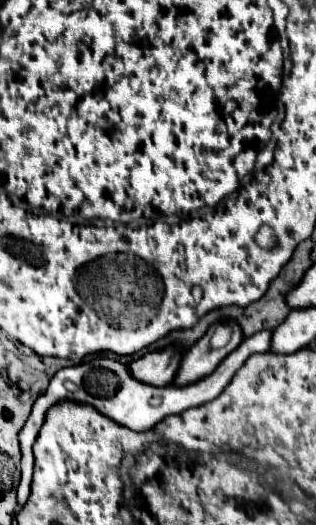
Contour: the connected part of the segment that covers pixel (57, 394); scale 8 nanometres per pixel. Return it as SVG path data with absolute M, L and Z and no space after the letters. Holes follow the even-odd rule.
M263 329L259 333L255 333L253 337L247 337L241 341L241 345L229 355L225 357L219 367L195 381L195 383L189 383L185 387L179 387L179 385L165 385L165 387L153 387L153 385L147 385L147 383L141 383L137 381L133 375L131 375L131 369L129 365L117 361L117 359L109 359L109 357L95 357L91 361L85 361L81 365L73 365L73 367L65 367L61 371L57 371L47 387L47 391L35 401L33 405L33 411L27 419L27 423L23 425L23 429L19 431L19 447L21 447L21 481L19 481L19 487L17 487L17 493L19 493L19 505L23 505L29 497L29 487L31 487L31 475L33 475L33 443L37 439L37 433L43 425L43 419L45 419L45 411L51 407L51 403L57 403L61 399L71 399L71 401L79 401L79 403L89 403L93 405L97 411L101 411L103 415L111 417L113 421L117 423L125 423L129 429L133 431L145 431L145 429L151 429L155 423L159 423L161 419L165 419L167 415L177 415L185 409L191 409L191 407L199 407L211 399L215 399L223 387L233 379L233 375L237 373L237 369L253 355L253 353L263 353L263 351L269 351L271 347L271 331L269 329ZM115 365L121 365L119 371L111 371ZM65 381L73 381L79 389L77 391L67 391L65 389Z

